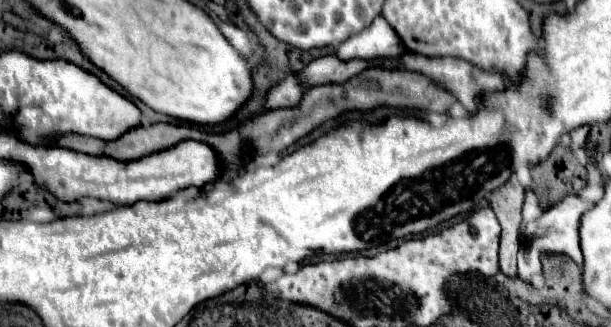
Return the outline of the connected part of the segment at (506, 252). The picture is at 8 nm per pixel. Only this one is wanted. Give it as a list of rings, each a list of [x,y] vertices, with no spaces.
[[[516,174],[510,176],[508,184],[496,188],[496,192],[488,196],[488,202],[502,226],[500,270],[508,278],[516,278],[516,254],[522,246],[520,224],[522,224],[522,204],[524,204],[524,188],[520,186]]]

